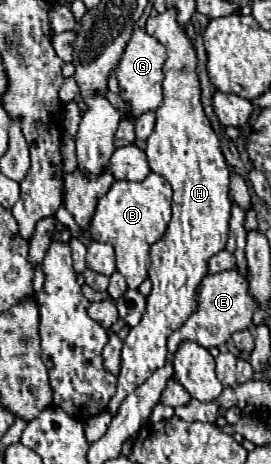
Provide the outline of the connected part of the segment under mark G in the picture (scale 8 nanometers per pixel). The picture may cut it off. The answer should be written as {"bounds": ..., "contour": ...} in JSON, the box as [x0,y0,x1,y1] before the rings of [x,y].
{"bounds":[115,27,167,117],"contour":[[[139,27],[133,31],[133,35],[121,55],[121,61],[115,67],[115,75],[119,81],[119,95],[131,103],[135,117],[139,117],[145,111],[155,111],[161,105],[161,101],[163,101],[161,83],[163,83],[165,57],[167,57],[165,47],[155,37],[151,37],[147,31],[139,29]]]}

